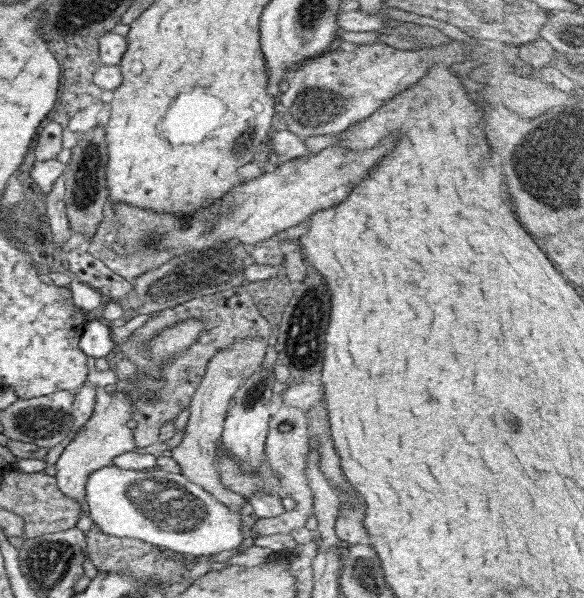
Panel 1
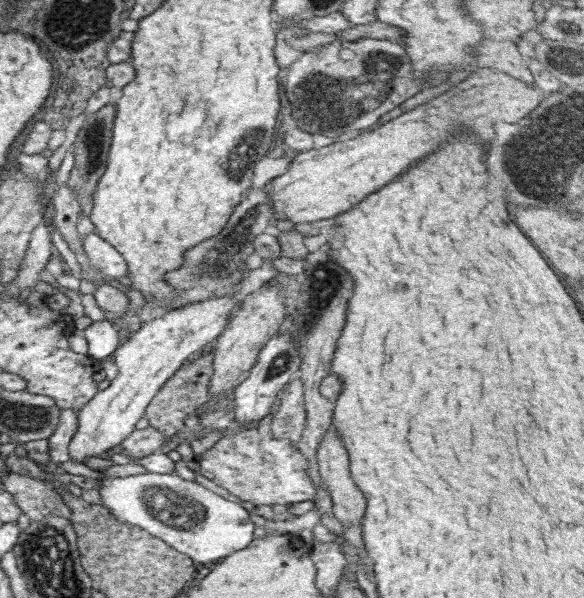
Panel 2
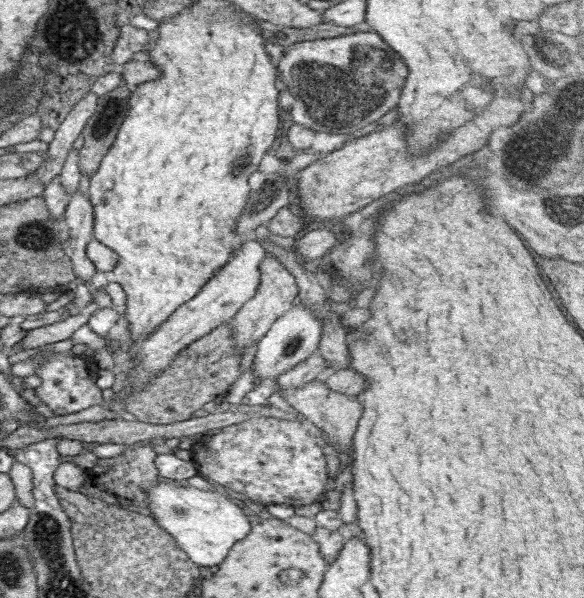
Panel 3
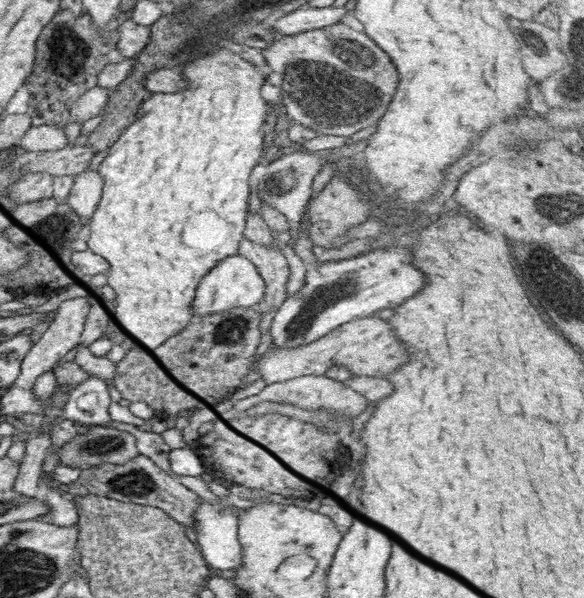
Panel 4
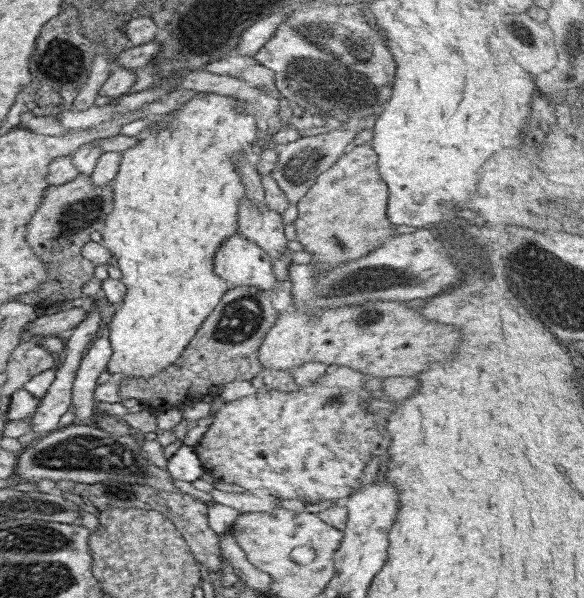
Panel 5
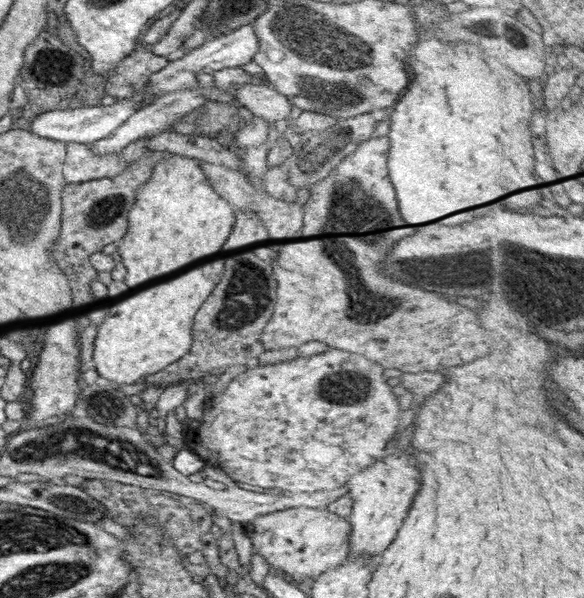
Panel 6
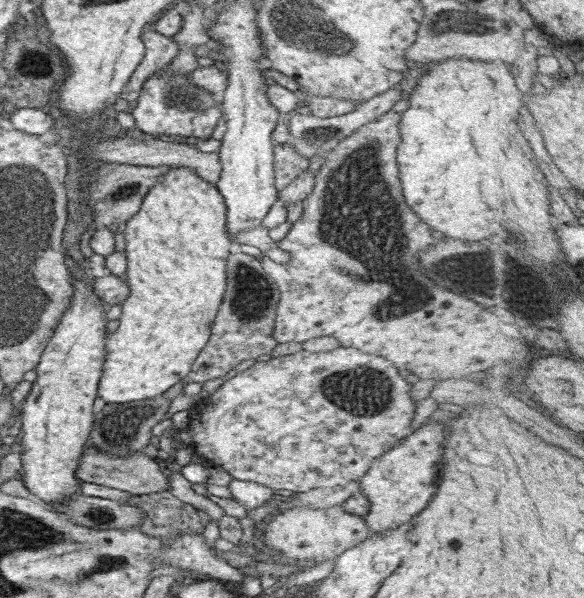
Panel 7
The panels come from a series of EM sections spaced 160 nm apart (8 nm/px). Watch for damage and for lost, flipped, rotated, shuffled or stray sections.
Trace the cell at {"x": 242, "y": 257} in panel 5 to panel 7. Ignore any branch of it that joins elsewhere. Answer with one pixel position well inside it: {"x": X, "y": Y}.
{"x": 246, "y": 184}

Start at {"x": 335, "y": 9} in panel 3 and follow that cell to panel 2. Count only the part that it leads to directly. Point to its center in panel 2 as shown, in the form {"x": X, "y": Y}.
{"x": 360, "y": 9}

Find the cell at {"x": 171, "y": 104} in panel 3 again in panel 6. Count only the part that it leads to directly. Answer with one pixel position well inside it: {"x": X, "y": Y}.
{"x": 170, "y": 256}

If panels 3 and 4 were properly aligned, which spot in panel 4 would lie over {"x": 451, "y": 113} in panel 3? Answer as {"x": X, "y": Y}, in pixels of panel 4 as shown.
{"x": 449, "y": 116}

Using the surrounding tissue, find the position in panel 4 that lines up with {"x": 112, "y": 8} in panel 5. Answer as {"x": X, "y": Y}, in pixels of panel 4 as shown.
{"x": 109, "y": 11}

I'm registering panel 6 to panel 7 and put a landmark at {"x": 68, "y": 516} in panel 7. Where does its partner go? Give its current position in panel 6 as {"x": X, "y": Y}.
{"x": 66, "y": 510}

